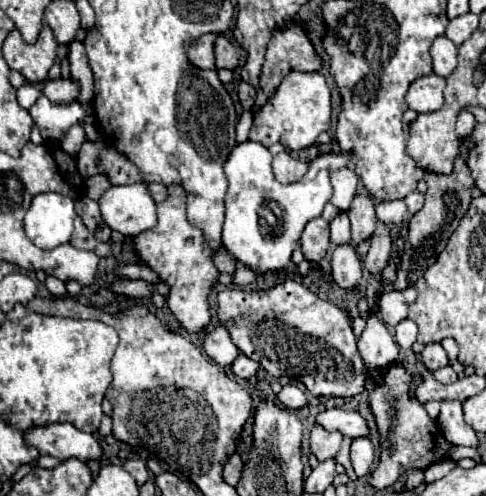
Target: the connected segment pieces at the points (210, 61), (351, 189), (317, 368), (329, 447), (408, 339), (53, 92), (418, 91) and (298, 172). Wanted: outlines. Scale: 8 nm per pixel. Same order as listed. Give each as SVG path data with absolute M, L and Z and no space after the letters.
M208 33L208 35L202 35L194 45L190 45L190 63L200 67L200 69L216 69L214 65L214 43L216 43L216 37L214 33Z
M338 169L338 171L330 173L330 181L332 181L332 187L334 187L330 203L334 207L338 207L340 211L348 211L354 195L356 195L358 175L350 169Z
M284 281L270 291L246 293L240 289L220 289L216 297L218 319L230 331L234 345L250 359L260 363L274 377L296 377L314 395L334 395L352 397L366 387L366 369L356 347L356 337L352 333L350 317L338 309L334 303L322 301L316 293L296 281Z
M314 425L310 431L310 449L318 461L326 461L336 457L340 449L342 435L338 431L326 431L322 425Z
M402 319L396 325L396 341L402 349L412 347L412 343L416 341L416 335L418 335L418 325L412 319Z
M46 79L42 93L56 105L70 105L78 103L80 97L80 83L74 79Z
M434 73L430 77L420 77L408 89L408 95L406 95L408 107L414 109L416 113L432 113L432 111L442 109L444 87L446 87L446 79Z
M284 151L284 153L280 153L280 155L274 157L272 169L274 169L274 177L280 183L296 183L296 181L300 181L306 175L308 163L304 163L300 159L294 159L292 155L288 155Z

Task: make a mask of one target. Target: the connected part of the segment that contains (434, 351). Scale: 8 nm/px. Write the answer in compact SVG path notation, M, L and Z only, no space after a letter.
M440 343L426 345L424 351L420 353L420 359L422 359L422 363L426 365L428 371L436 371L436 369L448 365L448 355L446 355L446 351L442 349Z

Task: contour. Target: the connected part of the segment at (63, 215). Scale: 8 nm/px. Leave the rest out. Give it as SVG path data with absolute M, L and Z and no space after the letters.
M40 193L34 197L26 217L24 217L24 229L28 239L38 245L40 249L54 249L62 243L70 241L70 233L74 231L74 201L66 195L58 195L58 193Z

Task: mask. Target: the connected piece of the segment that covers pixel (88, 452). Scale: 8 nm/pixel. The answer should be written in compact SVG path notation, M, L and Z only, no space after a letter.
M50 423L46 427L30 427L22 433L28 447L38 449L40 455L58 459L76 457L80 461L98 459L102 455L100 443L70 423Z

